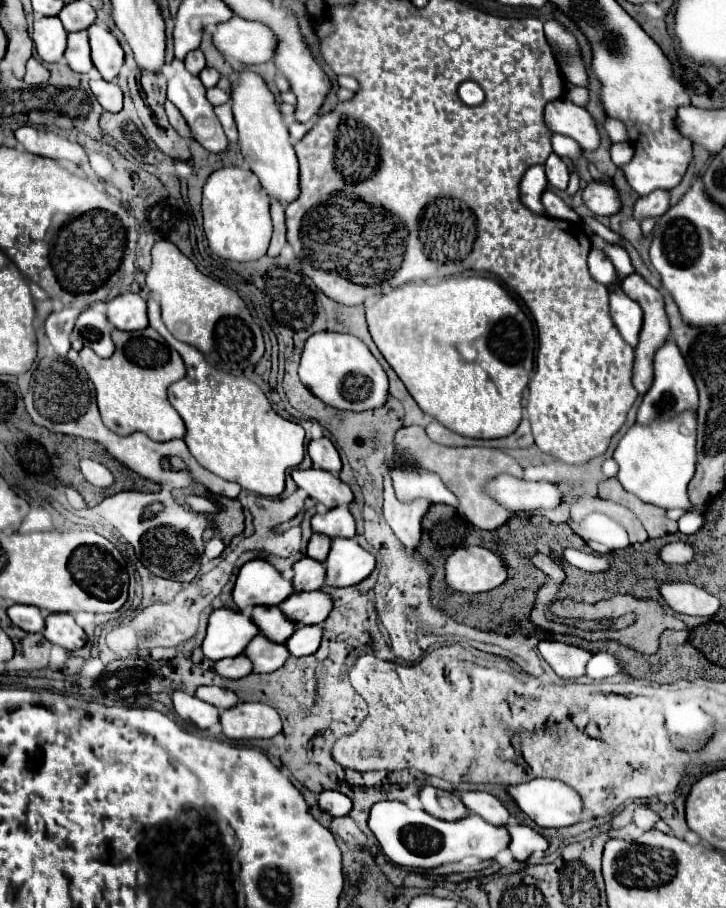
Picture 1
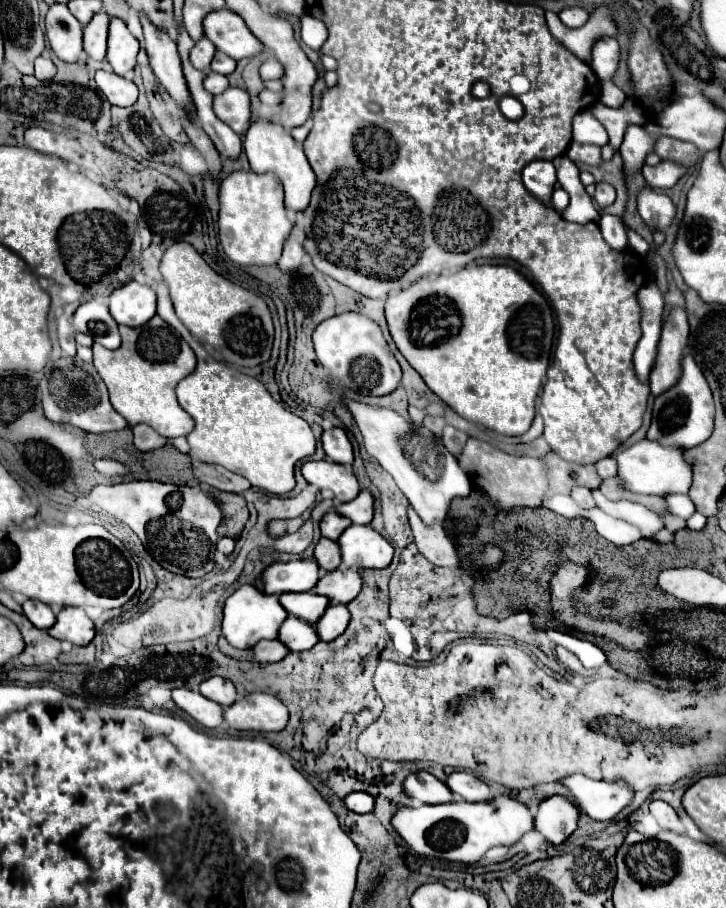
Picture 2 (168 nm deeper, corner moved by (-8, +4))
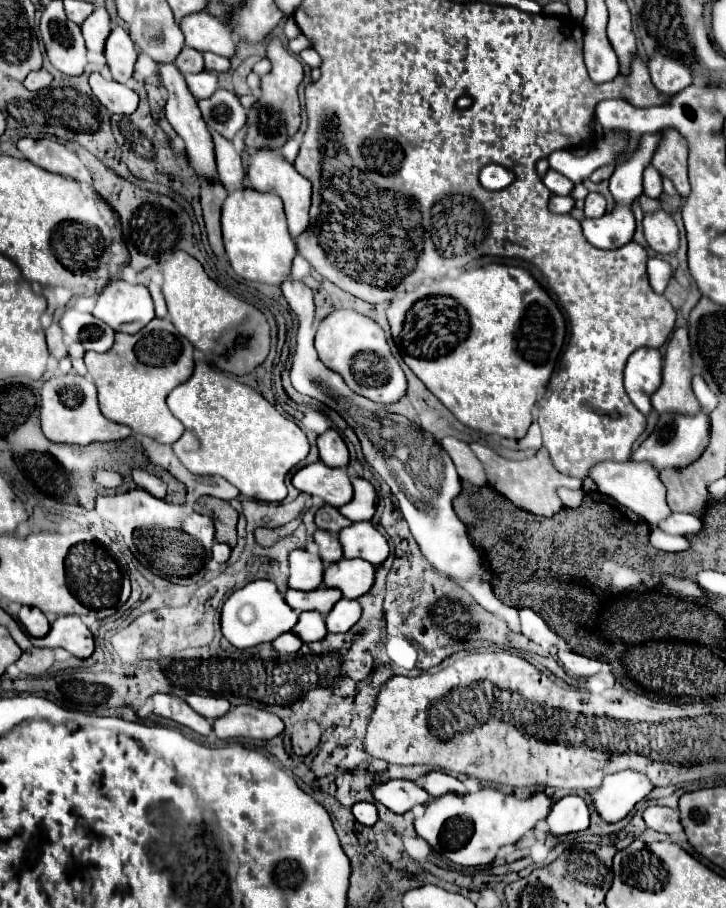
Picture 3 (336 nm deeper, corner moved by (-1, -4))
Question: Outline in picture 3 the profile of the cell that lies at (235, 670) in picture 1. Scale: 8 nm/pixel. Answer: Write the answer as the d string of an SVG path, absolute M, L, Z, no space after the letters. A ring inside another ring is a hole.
M287 632L287 634L281 634L277 640L273 640L271 646L273 646L273 650L277 650L277 652L289 652L289 654L293 654L293 652L297 652L303 644L301 644L301 640L299 640L295 634Z

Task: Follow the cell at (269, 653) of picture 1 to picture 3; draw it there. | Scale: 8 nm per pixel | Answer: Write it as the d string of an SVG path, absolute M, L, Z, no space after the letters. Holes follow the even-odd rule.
M301 612L299 622L297 622L297 626L293 626L291 632L295 632L303 644L317 642L317 640L325 638L325 634L327 634L325 616L319 612Z

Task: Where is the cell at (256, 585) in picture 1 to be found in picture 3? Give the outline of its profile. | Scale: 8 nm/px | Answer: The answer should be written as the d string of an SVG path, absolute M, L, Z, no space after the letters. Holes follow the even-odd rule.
M293 550L287 586L291 590L317 590L317 586L321 586L321 582L323 582L321 558L307 550Z

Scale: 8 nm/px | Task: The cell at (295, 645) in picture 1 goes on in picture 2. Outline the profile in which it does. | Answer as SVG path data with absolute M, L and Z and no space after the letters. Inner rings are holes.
M330 604L328 610L324 612L324 616L320 618L320 622L316 624L316 630L320 630L320 640L334 640L338 638L344 628L350 622L350 612L348 606L340 606L340 604Z

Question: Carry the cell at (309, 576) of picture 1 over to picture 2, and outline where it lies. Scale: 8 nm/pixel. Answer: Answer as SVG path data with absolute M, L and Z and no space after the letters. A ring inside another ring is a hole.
M320 538L320 542L314 548L314 558L320 562L320 568L324 572L336 570L340 566L340 562L342 562L338 542L332 542L328 538Z

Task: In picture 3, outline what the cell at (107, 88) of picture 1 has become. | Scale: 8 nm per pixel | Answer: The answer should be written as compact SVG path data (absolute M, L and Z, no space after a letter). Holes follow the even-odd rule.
M91 74L89 86L91 86L93 94L99 98L99 102L111 114L133 114L137 110L139 96L131 88L127 88L111 78L103 78L101 74Z

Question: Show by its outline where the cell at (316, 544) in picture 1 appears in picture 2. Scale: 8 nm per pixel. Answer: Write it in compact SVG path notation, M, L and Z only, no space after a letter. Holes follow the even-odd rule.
M332 510L332 512L328 512L328 514L322 518L320 530L322 530L322 536L332 538L332 540L338 540L340 534L342 534L350 524L352 524L352 520L344 518L344 516L340 516L336 510Z

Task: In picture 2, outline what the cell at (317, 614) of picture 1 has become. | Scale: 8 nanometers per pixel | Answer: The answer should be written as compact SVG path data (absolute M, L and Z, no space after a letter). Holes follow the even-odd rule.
M360 568L326 572L314 588L316 594L328 594L330 602L336 602L336 604L352 602L360 590L362 590Z

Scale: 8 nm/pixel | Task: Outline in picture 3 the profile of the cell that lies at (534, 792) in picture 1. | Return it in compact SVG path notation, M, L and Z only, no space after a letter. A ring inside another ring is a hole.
M623 770L603 778L601 788L589 792L591 804L603 822L623 820L633 806L653 790L653 784L639 772Z

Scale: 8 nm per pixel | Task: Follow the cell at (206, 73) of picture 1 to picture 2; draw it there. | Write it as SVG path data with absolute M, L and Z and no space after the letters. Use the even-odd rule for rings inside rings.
M216 52L214 60L212 60L212 66L210 66L214 72L220 72L220 74L232 74L236 70L236 60L222 54L222 52Z

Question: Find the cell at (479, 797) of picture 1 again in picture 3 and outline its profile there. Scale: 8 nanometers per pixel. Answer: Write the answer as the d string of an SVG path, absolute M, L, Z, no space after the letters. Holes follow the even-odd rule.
M445 772L427 774L425 782L423 782L423 788L433 798L439 798L439 796L445 796L445 794L467 794L467 788L463 786L463 782L457 780L451 774L445 774Z

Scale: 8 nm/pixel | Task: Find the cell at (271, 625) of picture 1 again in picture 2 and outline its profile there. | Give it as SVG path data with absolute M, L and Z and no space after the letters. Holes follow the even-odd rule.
M284 592L280 594L280 602L290 614L300 614L300 618L308 618L310 622L320 620L330 604L326 596L316 592Z

